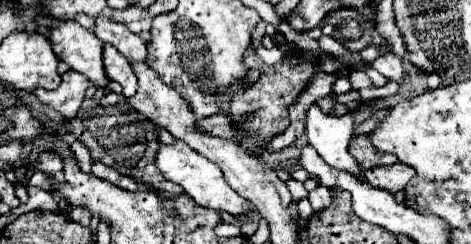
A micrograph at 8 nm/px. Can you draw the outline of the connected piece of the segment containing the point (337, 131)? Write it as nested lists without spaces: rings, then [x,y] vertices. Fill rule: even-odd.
[[[317,104],[309,106],[307,110],[307,138],[309,144],[319,152],[319,156],[333,168],[349,170],[357,176],[361,176],[361,168],[349,156],[347,146],[353,138],[355,130],[355,118],[353,112],[347,112],[343,116],[323,114]]]

